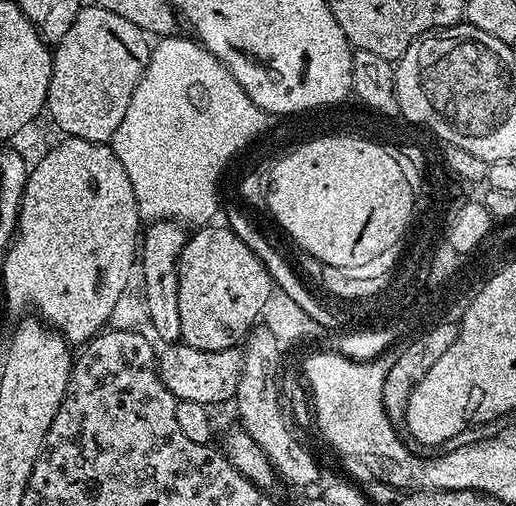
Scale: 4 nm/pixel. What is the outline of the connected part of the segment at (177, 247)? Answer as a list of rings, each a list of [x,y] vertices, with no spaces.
[[[155,220],[144,229],[139,240],[139,276],[145,283],[145,308],[149,311],[149,320],[157,331],[161,342],[177,342],[181,340],[181,327],[179,326],[179,274],[177,264],[181,261],[181,251],[185,248],[187,228],[179,220]]]

